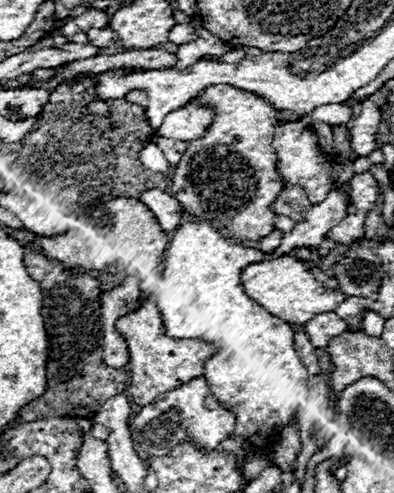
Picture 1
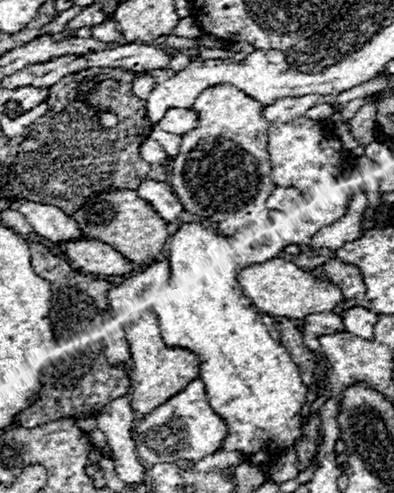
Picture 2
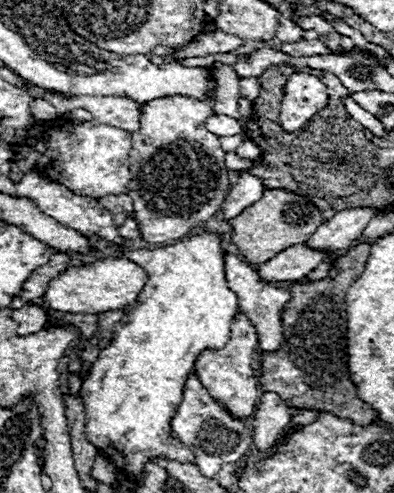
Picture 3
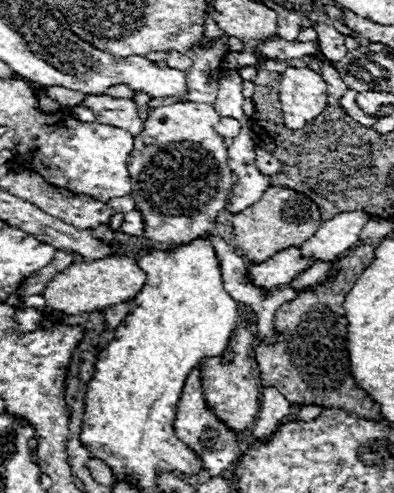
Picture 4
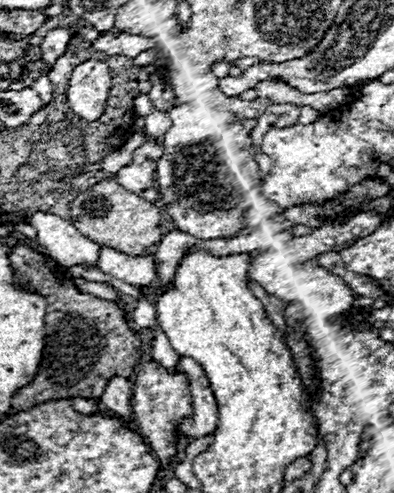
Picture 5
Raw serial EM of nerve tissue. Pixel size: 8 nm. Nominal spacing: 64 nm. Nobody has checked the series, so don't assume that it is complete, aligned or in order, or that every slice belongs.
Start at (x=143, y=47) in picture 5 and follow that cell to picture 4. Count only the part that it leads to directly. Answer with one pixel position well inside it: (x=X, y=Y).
(x=277, y=49)

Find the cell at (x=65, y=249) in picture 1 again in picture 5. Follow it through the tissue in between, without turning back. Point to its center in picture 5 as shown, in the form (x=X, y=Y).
(x=139, y=271)

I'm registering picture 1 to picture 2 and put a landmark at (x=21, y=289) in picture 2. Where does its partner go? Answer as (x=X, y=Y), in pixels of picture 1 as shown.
(x=13, y=288)

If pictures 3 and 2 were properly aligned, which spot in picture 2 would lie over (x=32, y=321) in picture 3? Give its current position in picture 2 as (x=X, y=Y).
(x=357, y=323)

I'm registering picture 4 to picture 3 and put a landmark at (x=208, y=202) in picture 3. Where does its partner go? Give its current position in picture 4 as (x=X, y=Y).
(x=208, y=202)

